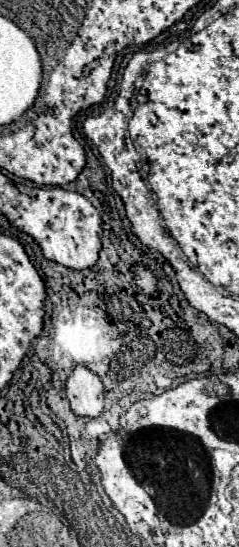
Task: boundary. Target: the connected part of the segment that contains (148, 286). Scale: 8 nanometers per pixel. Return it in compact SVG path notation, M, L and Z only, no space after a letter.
M133 266L133 272L137 276L137 286L143 290L143 294L147 296L159 296L159 290L157 290L157 278L143 266Z

